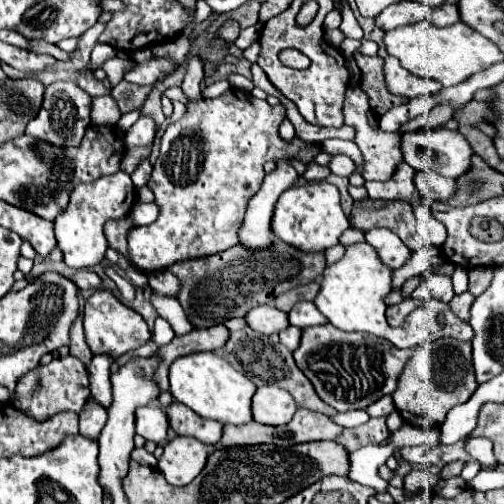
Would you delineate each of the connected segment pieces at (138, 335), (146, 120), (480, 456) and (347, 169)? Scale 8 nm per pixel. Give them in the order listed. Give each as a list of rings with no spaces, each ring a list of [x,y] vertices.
[[[106,288],[96,290],[86,300],[86,304],[84,304],[84,332],[86,332],[86,344],[90,346],[92,354],[108,354],[112,358],[118,358],[130,350],[136,350],[138,346],[142,346],[150,340],[150,330],[148,330],[144,318],[138,312],[134,312],[132,308],[124,306]]]
[[[140,116],[136,124],[126,132],[126,148],[134,146],[150,146],[156,134],[154,120],[150,116]]]
[[[470,438],[466,444],[466,450],[470,458],[478,460],[482,466],[494,466],[494,454],[492,454],[492,442],[486,438]]]
[[[334,155],[328,166],[331,173],[343,177],[348,177],[355,170],[354,162],[346,155]]]

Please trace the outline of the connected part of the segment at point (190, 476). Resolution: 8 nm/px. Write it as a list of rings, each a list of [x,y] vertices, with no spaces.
[[[176,436],[163,449],[158,470],[172,486],[190,484],[208,460],[208,446],[192,436]]]

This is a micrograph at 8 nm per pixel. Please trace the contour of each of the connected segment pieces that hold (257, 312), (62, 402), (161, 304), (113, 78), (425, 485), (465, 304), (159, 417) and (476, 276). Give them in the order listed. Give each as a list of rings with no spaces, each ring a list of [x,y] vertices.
[[[270,304],[268,306],[256,306],[256,308],[252,308],[244,316],[244,320],[246,320],[246,324],[252,330],[256,330],[260,334],[266,334],[266,336],[276,334],[276,332],[280,332],[280,330],[284,330],[284,328],[290,326],[290,322],[286,320],[286,314],[284,312],[278,312]]]
[[[70,354],[64,358],[54,358],[46,366],[40,364],[36,368],[32,368],[30,372],[26,372],[24,376],[20,376],[18,384],[16,384],[16,392],[26,392],[26,388],[30,388],[30,384],[34,384],[34,376],[38,376],[38,380],[42,380],[42,388],[38,388],[38,396],[34,396],[34,400],[22,400],[22,404],[14,404],[14,406],[40,422],[58,412],[64,412],[64,410],[72,410],[78,414],[90,396],[86,366]]]
[[[152,294],[152,304],[154,304],[154,308],[158,310],[158,314],[172,324],[176,336],[194,330],[194,326],[188,322],[186,312],[182,310],[182,306],[180,306],[178,300],[168,298],[168,296],[154,296],[154,294]]]
[[[112,58],[112,60],[108,60],[108,62],[104,64],[104,70],[106,70],[108,80],[110,80],[112,86],[116,86],[118,82],[124,80],[124,70],[126,70],[128,66],[136,66],[136,62],[130,60],[130,58]]]
[[[412,470],[406,478],[404,478],[404,488],[412,493],[420,492],[420,490],[432,490],[439,477],[430,472],[430,470]]]
[[[464,292],[464,294],[460,294],[460,296],[454,296],[454,298],[452,298],[452,302],[450,302],[450,310],[452,310],[460,320],[468,322],[472,302],[474,302],[474,296],[472,296],[470,292]]]
[[[142,406],[136,410],[136,434],[160,444],[166,440],[166,432],[168,420],[164,410],[156,406]]]
[[[472,268],[468,272],[468,278],[470,278],[470,292],[474,296],[480,296],[490,286],[492,268]]]

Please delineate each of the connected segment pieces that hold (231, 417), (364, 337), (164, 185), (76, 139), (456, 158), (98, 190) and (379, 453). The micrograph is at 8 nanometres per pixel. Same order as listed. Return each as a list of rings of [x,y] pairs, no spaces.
[[[214,352],[188,354],[174,360],[170,366],[170,392],[176,402],[186,404],[202,418],[210,418],[222,424],[246,424],[252,420],[250,400],[256,392],[254,382],[242,376],[228,364],[226,358],[216,356]]]
[[[322,324],[302,330],[300,346],[294,350],[294,360],[312,382],[320,400],[338,412],[346,412],[368,408],[384,394],[396,390],[396,380],[404,370],[404,360],[394,356],[392,348],[394,344],[384,338],[362,332],[344,332],[332,324]]]
[[[228,88],[222,96],[212,100],[186,100],[186,108],[182,120],[166,128],[160,156],[148,182],[148,188],[154,192],[154,202],[160,206],[160,216],[148,226],[132,228],[128,234],[130,258],[142,272],[164,270],[178,260],[212,256],[236,246],[240,242],[238,230],[244,222],[248,200],[258,192],[264,180],[264,162],[276,162],[298,152],[298,160],[308,164],[318,154],[316,150],[308,150],[302,140],[286,144],[278,136],[278,128],[282,120],[286,120],[286,108],[282,104],[270,106],[266,100],[258,100],[248,92]]]
[[[54,82],[46,88],[42,108],[38,116],[28,122],[26,132],[30,136],[38,136],[40,140],[50,140],[50,144],[58,144],[62,148],[80,144],[86,128],[90,126],[90,102],[90,96],[74,82]]]
[[[434,128],[434,130],[416,130],[416,132],[406,132],[402,136],[402,156],[404,162],[410,164],[414,170],[434,170],[446,178],[456,180],[470,168],[470,158],[472,158],[472,148],[466,142],[466,138],[448,128]]]
[[[116,172],[108,176],[100,176],[92,184],[78,184],[70,194],[70,204],[62,210],[62,214],[54,220],[54,236],[58,242],[58,248],[64,254],[64,262],[70,268],[88,268],[98,264],[104,258],[104,252],[108,248],[106,236],[104,236],[104,222],[114,218],[122,218],[130,212],[134,206],[134,184],[126,172]]]
[[[370,444],[364,448],[358,448],[350,452],[350,468],[348,468],[348,478],[376,488],[376,492],[386,492],[388,482],[378,476],[378,468],[392,456],[394,446],[392,444]]]

